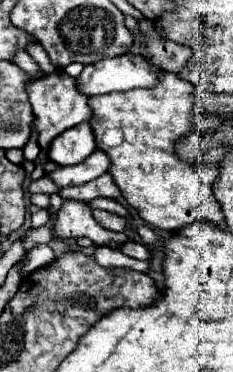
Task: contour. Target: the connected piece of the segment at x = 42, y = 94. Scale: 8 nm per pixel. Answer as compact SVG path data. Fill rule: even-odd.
M54 72L54 74L48 74L48 76L42 76L40 80L34 80L28 84L28 94L30 94L30 104L32 104L32 110L34 110L34 128L38 132L38 144L40 144L40 156L36 160L36 170L30 174L30 182L38 180L44 176L44 170L42 166L46 164L46 152L48 152L48 144L58 136L62 134L64 130L80 124L80 122L86 122L92 118L92 110L88 106L88 96L80 94L76 90L76 82L72 76L68 76L66 72Z

